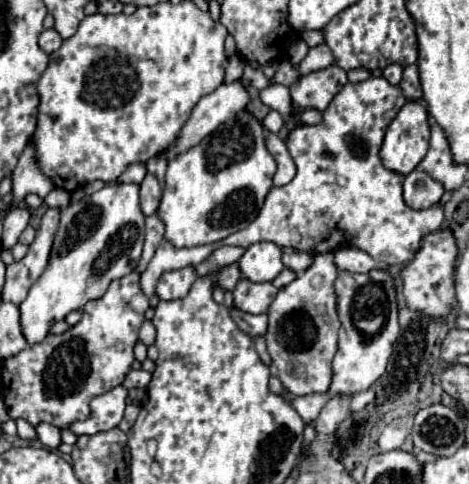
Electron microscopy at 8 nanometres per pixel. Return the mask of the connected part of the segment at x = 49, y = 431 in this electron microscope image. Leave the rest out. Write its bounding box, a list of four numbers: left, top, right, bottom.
[35,423,61,449]

